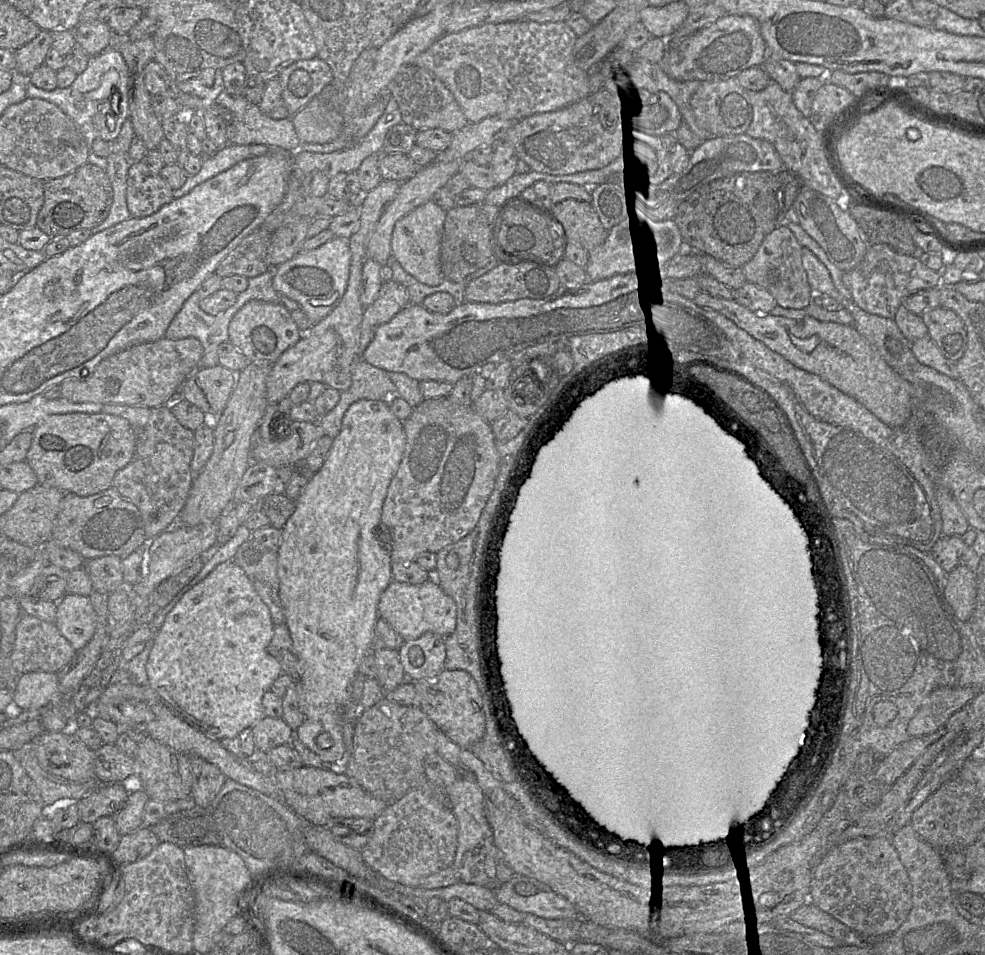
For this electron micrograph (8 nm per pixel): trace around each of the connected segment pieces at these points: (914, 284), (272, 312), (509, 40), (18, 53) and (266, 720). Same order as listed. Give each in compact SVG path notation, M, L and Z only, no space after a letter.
M875 244L854 269L843 272L842 281L850 290L853 302L864 312L893 319L897 309L910 295L941 285L941 272L926 267L918 258L901 255L887 244Z
M256 299L246 302L232 317L228 327L228 341L250 361L275 362L303 334L292 319L290 311L281 302L269 303Z
M511 21L474 26L456 33L445 33L419 54L414 65L434 73L454 95L468 123L487 117L520 121L576 103L590 95L590 72L576 66L573 48L578 36L563 22Z
M41 30L31 42L14 51L16 71L30 76L39 66L44 64L50 48L50 31Z
M265 716L252 727L252 730L257 750L264 753L276 746L289 744L295 736L295 731L282 717Z

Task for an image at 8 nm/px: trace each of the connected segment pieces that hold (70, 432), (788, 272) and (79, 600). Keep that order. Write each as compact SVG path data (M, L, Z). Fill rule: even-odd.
M103 412L51 415L40 421L32 433L25 461L36 473L39 485L79 496L110 488L116 472L130 462L135 452L135 435L129 422Z
M787 223L778 225L766 235L754 257L748 261L742 271L747 281L769 291L778 305L786 308L806 308L814 297L808 277L802 263L802 246Z
M65 594L57 603L55 624L76 651L82 649L93 637L97 625L89 596Z

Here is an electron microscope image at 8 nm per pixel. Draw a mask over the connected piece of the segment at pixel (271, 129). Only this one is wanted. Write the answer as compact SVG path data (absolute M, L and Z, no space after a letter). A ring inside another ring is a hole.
M225 90L218 95L215 104L231 113L231 123L236 130L236 135L231 140L232 144L261 144L281 147L295 153L302 143L297 136L292 117L270 118L245 96L233 97Z

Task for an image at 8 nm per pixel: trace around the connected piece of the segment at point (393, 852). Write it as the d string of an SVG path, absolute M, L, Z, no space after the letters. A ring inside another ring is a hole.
M410 789L403 797L388 803L373 819L374 830L368 843L360 850L365 863L386 879L407 886L419 886L426 876L450 867L454 861L458 842L458 822L449 806L427 796L420 789Z

